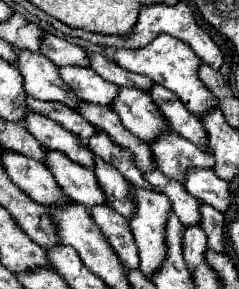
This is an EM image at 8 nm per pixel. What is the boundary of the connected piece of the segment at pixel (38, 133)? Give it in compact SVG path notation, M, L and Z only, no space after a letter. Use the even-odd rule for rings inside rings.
M27 112L23 118L25 128L49 150L61 150L63 154L71 156L73 162L79 162L87 168L93 168L93 156L91 152L79 144L77 136L67 132L63 126L55 124L53 120L47 120L47 116L39 116L35 112Z

